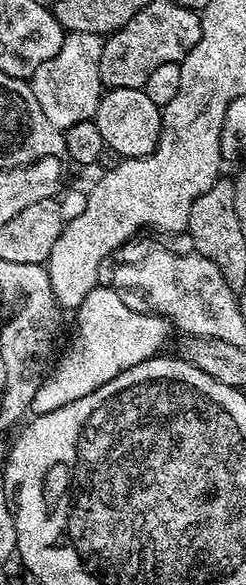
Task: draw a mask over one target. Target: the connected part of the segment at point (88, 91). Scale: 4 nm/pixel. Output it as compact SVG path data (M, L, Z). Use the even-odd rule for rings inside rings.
M67 33L60 51L48 63L42 63L34 74L28 79L28 84L36 95L36 103L40 103L44 115L48 115L48 123L52 123L57 129L65 131L76 123L93 121L96 111L100 107L100 99L104 92L104 86L100 79L100 55L104 55L104 37L101 33Z

